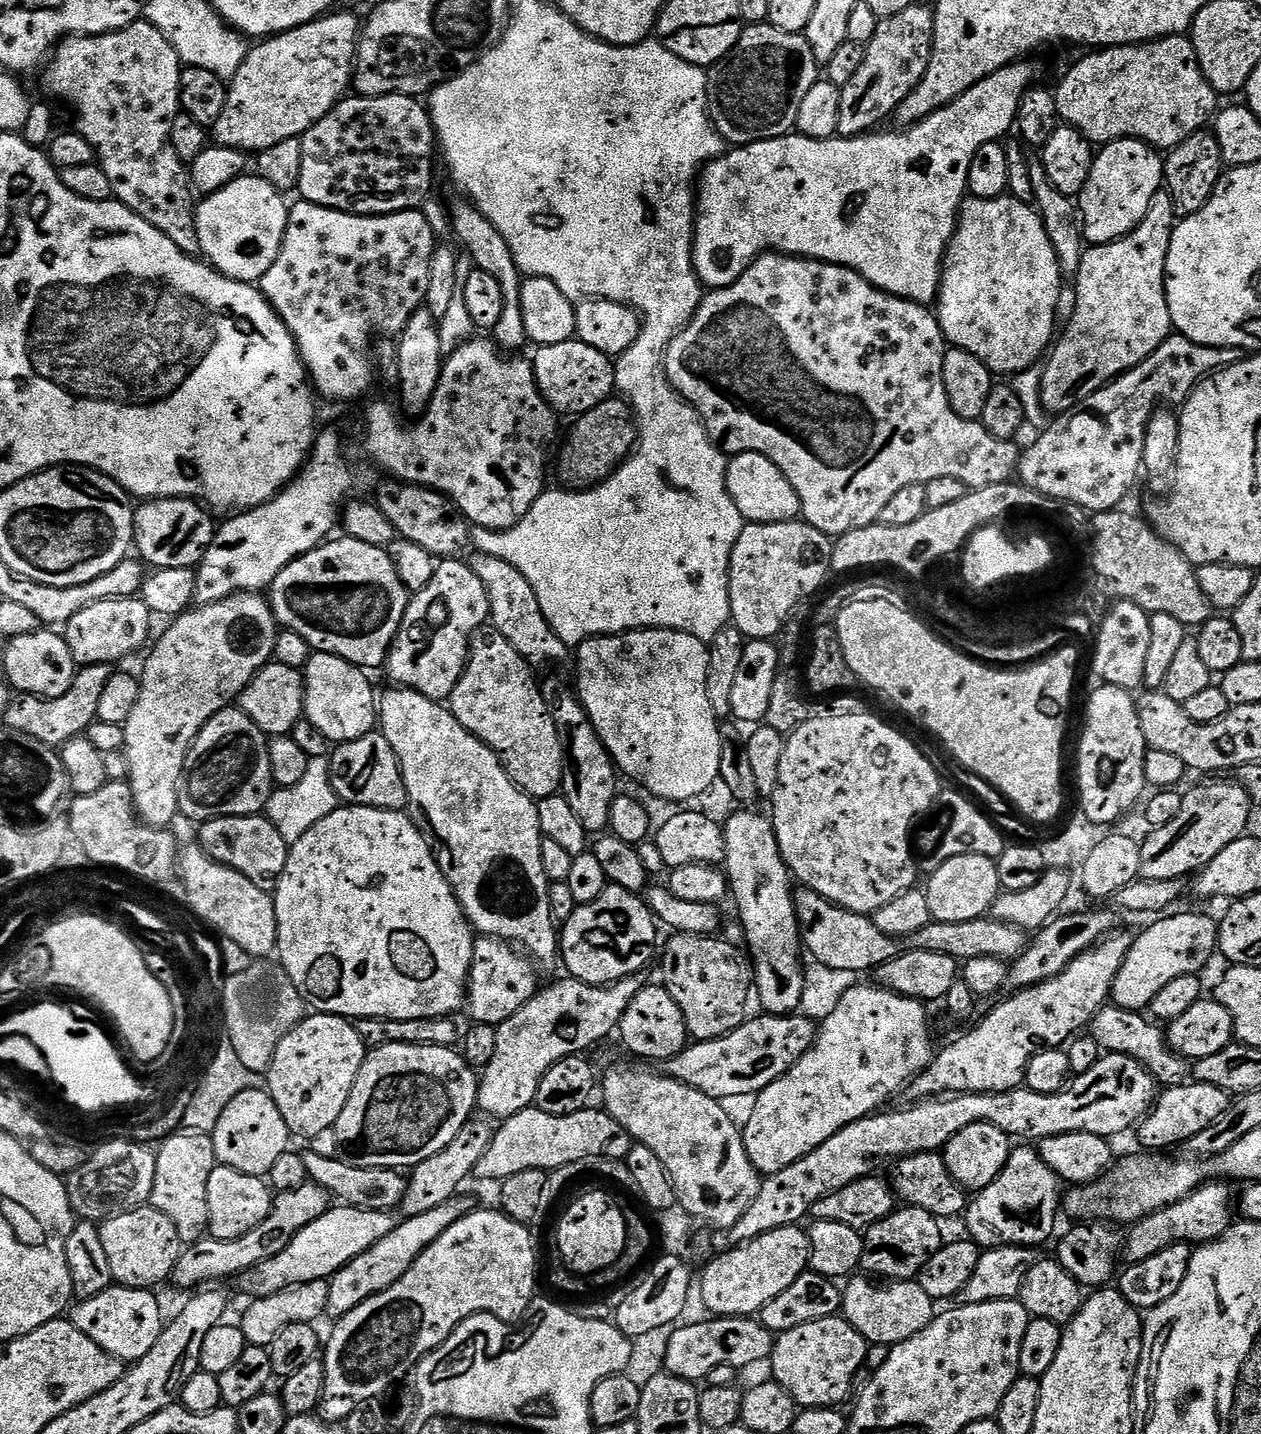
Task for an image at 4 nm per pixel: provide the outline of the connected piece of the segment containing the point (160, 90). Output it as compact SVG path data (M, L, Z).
M146 19L134 21L122 30L101 36L69 36L60 41L51 53L44 72L44 88L52 96L65 100L76 115L74 131L82 134L96 152L100 169L110 178L112 195L138 218L146 218L154 230L162 230L178 250L187 256L201 255L200 239L196 229L194 189L189 169L174 154L170 142L170 126L180 111L180 74L182 65L178 50L166 42L158 26Z

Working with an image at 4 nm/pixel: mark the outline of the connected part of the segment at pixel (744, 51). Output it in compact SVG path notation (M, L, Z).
M767 22L750 24L738 38L738 42L723 58L707 69L708 117L716 127L716 133L732 146L753 144L759 140L773 140L789 135L795 129L798 110L814 82L821 79L822 68L810 50L810 42L802 32L778 30Z

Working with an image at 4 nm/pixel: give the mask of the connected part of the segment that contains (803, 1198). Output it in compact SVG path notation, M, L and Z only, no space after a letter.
M1110 1052L1101 1055L1097 1064L1090 1066L1090 1070L1079 1073L1068 1087L1058 1094L1038 1094L1026 1086L1021 1086L1011 1088L1008 1092L965 1092L952 1094L947 1098L929 1098L913 1103L911 1105L913 1108L904 1108L901 1112L884 1110L846 1126L841 1132L834 1134L834 1138L822 1142L822 1146L818 1146L798 1162L786 1166L786 1170L767 1177L760 1185L758 1198L750 1202L750 1210L746 1210L742 1218L738 1218L738 1222L730 1232L731 1235L737 1236L735 1238L737 1241L747 1242L775 1228L791 1228L799 1225L800 1219L811 1213L818 1198L826 1198L826 1194L834 1194L834 1190L842 1190L842 1186L850 1186L850 1182L858 1182L862 1178L879 1173L883 1164L891 1165L901 1160L903 1156L919 1152L940 1152L950 1142L950 1138L954 1138L958 1130L966 1130L966 1126L975 1124L998 1126L998 1130L1002 1130L1008 1137L1021 1136L1024 1139L1021 1141L1024 1142L1039 1142L1051 1136L1071 1132L1085 1132L1113 1138L1112 1136L1122 1135L1127 1128L1135 1129L1148 1115L1148 1110L1157 1095L1158 1085L1142 1065L1134 1062L1134 1058Z

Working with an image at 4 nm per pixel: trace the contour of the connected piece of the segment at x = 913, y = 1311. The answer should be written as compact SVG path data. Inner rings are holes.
M856 1274L843 1285L842 1291L842 1315L850 1322L850 1326L854 1326L854 1330L858 1330L858 1334L864 1336L869 1345L891 1346L906 1342L914 1338L914 1334L926 1330L926 1326L930 1326L933 1316L938 1312L930 1294L926 1294L926 1290L922 1290L916 1280L886 1280L867 1274Z

